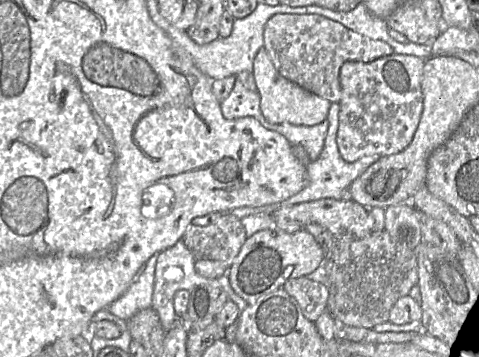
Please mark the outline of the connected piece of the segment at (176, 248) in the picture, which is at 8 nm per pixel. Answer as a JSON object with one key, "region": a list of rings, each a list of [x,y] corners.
{"region":[[[181,238],[172,247],[159,254],[156,264],[155,287],[151,307],[159,315],[161,324],[166,332],[172,328],[173,323],[176,321],[177,315],[174,308],[174,297],[180,290],[188,290],[191,292],[193,289],[201,286],[219,287],[228,294],[229,299],[239,307],[241,312],[249,306],[249,304],[232,289],[227,273],[215,279],[203,277],[195,270],[195,261],[196,258],[185,245],[184,238]]]}

